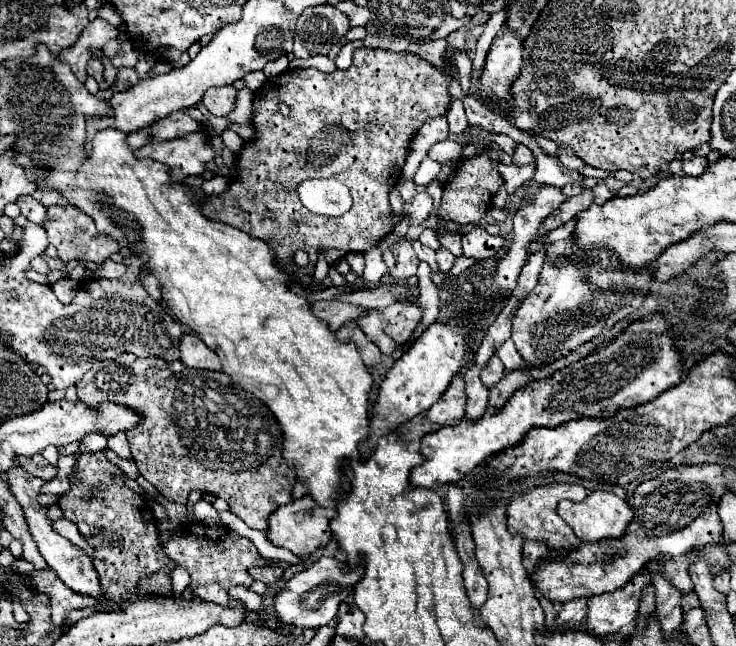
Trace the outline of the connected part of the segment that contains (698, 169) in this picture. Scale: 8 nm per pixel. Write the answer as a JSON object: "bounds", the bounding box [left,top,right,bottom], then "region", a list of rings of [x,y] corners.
{"bounds":[682,158,708,176],"region":[[[690,158],[682,162],[682,174],[690,174],[690,176],[698,176],[704,172],[704,168],[708,166],[706,158]]]}

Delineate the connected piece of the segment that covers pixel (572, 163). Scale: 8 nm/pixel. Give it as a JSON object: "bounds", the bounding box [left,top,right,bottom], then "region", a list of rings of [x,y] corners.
{"bounds":[558,146,584,170],"region":[[[560,146],[558,148],[558,160],[570,170],[580,170],[584,166],[584,162],[574,154],[574,150],[570,146]]]}

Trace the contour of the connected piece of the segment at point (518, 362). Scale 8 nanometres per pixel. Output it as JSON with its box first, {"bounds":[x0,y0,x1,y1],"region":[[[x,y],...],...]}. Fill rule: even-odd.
{"bounds":[494,340,526,372],"region":[[[506,340],[500,348],[496,348],[496,352],[494,352],[494,354],[502,360],[504,368],[506,368],[506,370],[510,370],[510,372],[526,366],[526,364],[524,364],[524,358],[522,358],[522,356],[518,356],[518,352],[516,352],[516,348],[514,348],[512,340]]]}

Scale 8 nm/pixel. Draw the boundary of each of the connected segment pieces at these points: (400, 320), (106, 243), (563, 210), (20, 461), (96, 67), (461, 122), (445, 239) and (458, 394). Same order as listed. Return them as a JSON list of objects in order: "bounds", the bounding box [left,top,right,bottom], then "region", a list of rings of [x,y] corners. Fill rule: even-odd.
[{"bounds":[356,302,422,356],"region":[[[396,302],[382,310],[368,310],[362,318],[356,318],[356,324],[382,354],[390,356],[398,346],[410,340],[420,316],[422,308],[418,304]]]},{"bounds":[42,204,120,264],"region":[[[68,204],[68,206],[50,206],[46,214],[48,214],[48,220],[42,226],[48,232],[50,244],[56,246],[58,256],[64,262],[78,260],[78,262],[96,262],[96,264],[100,264],[102,260],[110,258],[114,252],[120,250],[118,242],[112,236],[106,236],[106,234],[98,232],[96,226],[94,226],[94,220],[88,214],[84,214],[80,208],[72,206],[72,204]]]},{"bounds":[542,188,594,230],"region":[[[586,188],[580,196],[576,196],[576,198],[568,198],[556,212],[552,212],[552,216],[544,220],[542,228],[544,228],[544,230],[554,230],[554,228],[566,224],[568,220],[576,218],[578,212],[586,210],[592,202],[594,202],[594,192],[592,192],[590,188]]]},{"bounds":[16,454,58,480],"region":[[[36,454],[36,456],[30,456],[30,458],[16,456],[16,464],[20,468],[24,468],[28,474],[32,474],[36,478],[42,478],[42,480],[52,480],[52,478],[56,478],[56,472],[58,472],[54,466],[50,466],[44,460],[42,454]]]},{"bounds":[86,58,104,82],"region":[[[90,58],[90,60],[88,60],[88,66],[86,66],[86,72],[88,72],[88,76],[92,76],[92,78],[96,78],[96,80],[100,82],[100,80],[102,80],[102,72],[104,72],[102,60]]]},{"bounds":[448,100,468,132],"region":[[[460,100],[452,102],[452,108],[448,110],[448,124],[450,124],[450,132],[458,132],[458,130],[464,130],[468,126],[464,106]]]},{"bounds":[438,232,462,258],"region":[[[444,232],[444,234],[438,234],[438,240],[440,240],[440,244],[442,244],[446,250],[450,250],[456,258],[462,256],[462,244],[460,244],[460,236],[458,236],[458,234],[454,234],[454,232]]]},{"bounds":[426,376,466,426],"region":[[[454,376],[450,386],[446,388],[446,392],[442,394],[442,398],[436,404],[432,404],[432,408],[428,408],[426,418],[440,426],[456,424],[462,420],[464,404],[466,404],[464,380],[462,380],[462,376]]]}]

